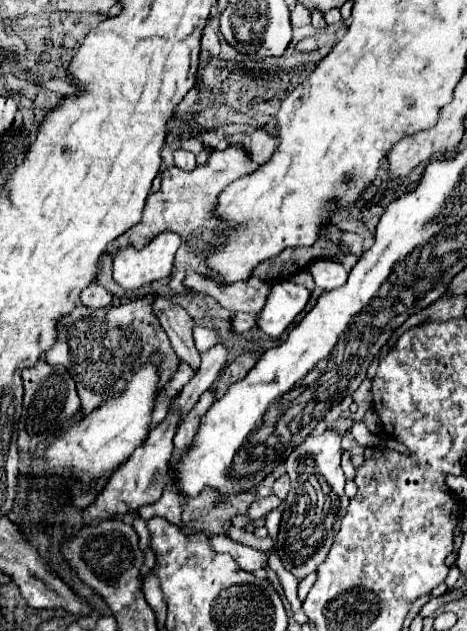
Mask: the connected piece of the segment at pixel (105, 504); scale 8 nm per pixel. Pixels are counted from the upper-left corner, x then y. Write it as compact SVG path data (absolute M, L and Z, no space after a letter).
M168 414L164 422L160 422L154 430L150 430L148 438L144 440L142 446L138 446L130 458L112 474L104 490L98 494L96 502L86 508L84 512L84 524L94 524L102 518L112 518L114 514L124 514L124 512L136 512L144 504L152 504L160 498L166 482L168 482L168 464L172 458L172 438L176 434L176 414Z

